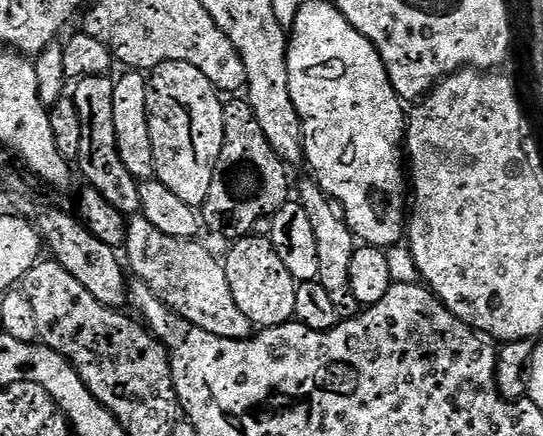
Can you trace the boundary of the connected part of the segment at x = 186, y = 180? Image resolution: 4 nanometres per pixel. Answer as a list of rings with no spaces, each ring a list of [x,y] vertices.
[[[167,62],[152,69],[148,77],[147,122],[151,130],[153,147],[153,171],[156,179],[171,190],[183,202],[200,206],[205,203],[207,190],[211,190],[211,178],[215,174],[215,162],[219,150],[223,150],[223,110],[225,104],[213,84],[195,66],[187,62]]]

